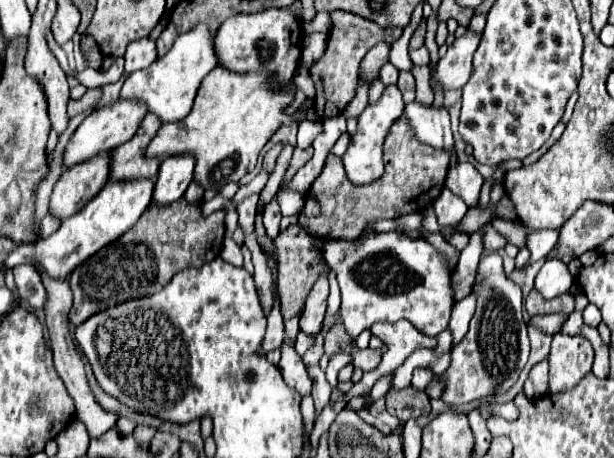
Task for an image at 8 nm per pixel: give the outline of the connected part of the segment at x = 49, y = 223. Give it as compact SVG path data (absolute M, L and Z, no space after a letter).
M51 214L40 221L39 230L42 237L48 237L61 225L61 221Z

